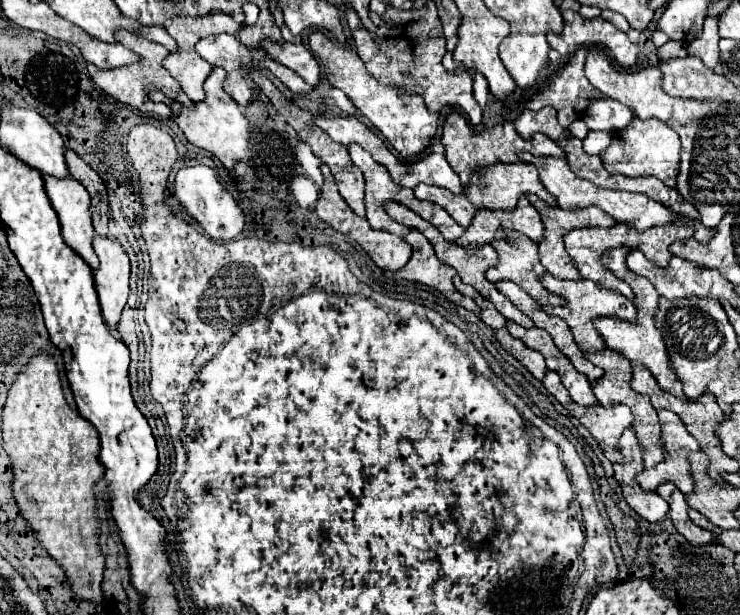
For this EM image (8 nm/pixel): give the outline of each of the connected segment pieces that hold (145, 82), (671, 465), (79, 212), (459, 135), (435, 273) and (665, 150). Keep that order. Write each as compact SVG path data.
M117 30L115 32L117 36L117 42L121 42L123 46L127 46L129 50L133 50L135 54L141 56L141 60L137 64L131 64L131 66L121 66L121 68L109 68L109 70L99 70L97 66L93 64L87 64L87 70L89 70L89 76L93 78L93 82L107 94L111 94L113 98L117 98L119 102L123 104L129 104L141 112L151 112L151 114L157 114L157 116L163 116L163 118L169 118L171 114L171 108L167 104L155 104L147 98L147 92L145 88L147 86L153 86L157 90L161 90L165 96L169 96L171 100L187 106L187 108L193 108L195 104L187 98L187 94L181 90L181 86L175 82L175 78L163 68L163 60L167 58L167 50L161 46L161 44L155 44L155 42L149 42L147 38L139 36L139 34L133 34L129 30Z
M657 410L663 428L663 448L667 448L667 458L655 466L639 472L639 486L643 490L655 492L661 482L673 482L683 494L693 492L693 478L687 462L687 454L699 450L697 440L687 432L683 420L671 410Z
M43 176L45 180L45 190L47 190L47 196L59 216L59 222L61 222L61 234L63 234L63 240L67 246L71 246L79 256L83 256L83 260L93 268L97 270L99 268L99 258L93 250L93 236L95 236L95 230L93 230L93 222L91 222L91 198L87 194L87 190L73 178L65 178L65 180L57 180L53 176Z
M451 112L445 118L441 144L445 146L447 162L457 172L463 186L469 184L469 176L473 174L473 170L477 166L487 166L487 164L495 164L495 162L505 162L505 164L507 162L519 162L517 152L523 150L523 138L519 138L519 134L515 132L511 122L497 124L497 126L485 128L485 130L475 130L467 124L467 120L459 112Z
M411 230L409 234L403 236L403 240L413 250L411 260L401 270L397 270L397 272L385 272L387 278L395 278L395 280L397 278L403 278L403 280L411 280L411 282L421 282L425 286L431 286L431 288L439 290L447 300L455 302L457 306L463 306L463 308L467 308L467 310L471 310L475 314L479 312L479 306L471 298L461 296L455 290L455 286L451 282L455 270L451 266L443 264L435 256L431 244L427 242L427 238L421 232Z
M633 114L631 126L627 126L627 130L619 130L619 134L613 134L613 142L599 156L603 166L611 174L619 172L631 178L655 176L661 182L665 182L665 186L675 188L675 178L679 174L679 150L681 150L681 140L669 126L665 126L659 120L643 122Z

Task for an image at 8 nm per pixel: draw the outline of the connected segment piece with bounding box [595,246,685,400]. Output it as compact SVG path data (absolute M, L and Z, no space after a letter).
M619 246L619 248L611 248L607 250L603 256L601 256L601 264L611 270L619 280L627 282L635 294L635 308L637 308L637 320L635 322L627 322L627 320L619 320L619 318L611 318L611 316L599 316L595 318L595 328L599 332L599 336L605 338L605 346L611 348L611 350L619 350L625 354L627 360L631 362L639 362L643 364L651 374L653 378L659 382L659 386L667 392L671 392L673 396L677 398L685 398L683 394L683 388L681 388L681 382L679 378L675 376L675 372L671 370L671 364L669 364L669 356L667 356L667 348L663 344L663 338L659 334L659 330L655 330L655 310L657 310L657 290L653 288L653 284L647 280L647 278L641 278L637 274L633 274L627 264L625 264L625 256L627 256L629 248L627 246Z

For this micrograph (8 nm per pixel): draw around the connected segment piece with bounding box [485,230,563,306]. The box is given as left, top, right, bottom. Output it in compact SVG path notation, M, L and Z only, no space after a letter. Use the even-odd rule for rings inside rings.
M507 230L505 238L501 240L493 240L491 246L497 250L499 254L499 262L497 266L493 266L491 270L485 272L485 278L491 280L491 282L499 282L499 280L509 280L509 282L515 282L519 288L523 288L537 304L543 306L543 296L547 298L547 302L551 306L559 306L563 304L563 298L555 296L555 294L549 294L547 290L543 290L543 284L539 282L539 278L545 274L545 268L541 266L539 262L539 254L537 254L537 244L533 240L527 240L523 238L521 234L511 234L511 230Z

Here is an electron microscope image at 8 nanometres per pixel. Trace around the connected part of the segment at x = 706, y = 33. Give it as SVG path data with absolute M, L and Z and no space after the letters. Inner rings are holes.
M705 18L703 34L689 44L689 56L697 56L705 62L705 66L715 68L719 62L719 32L717 32L717 18Z

